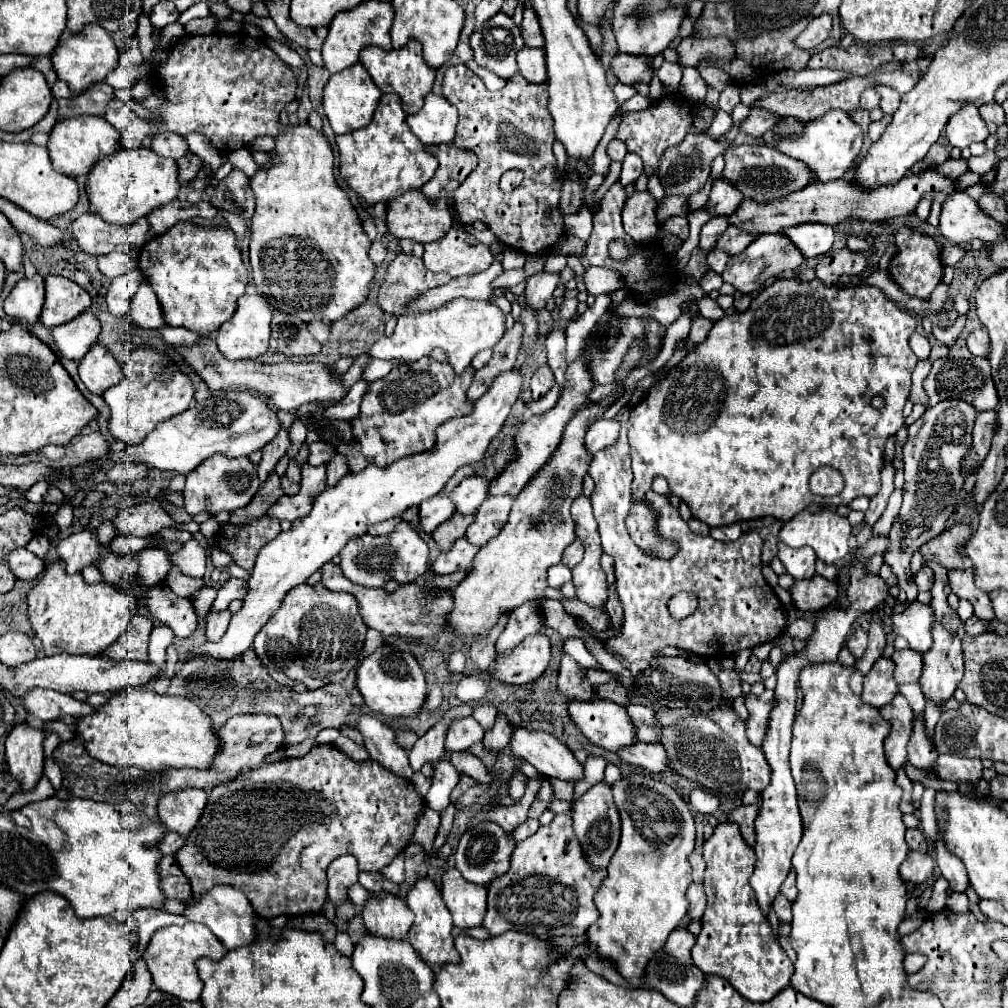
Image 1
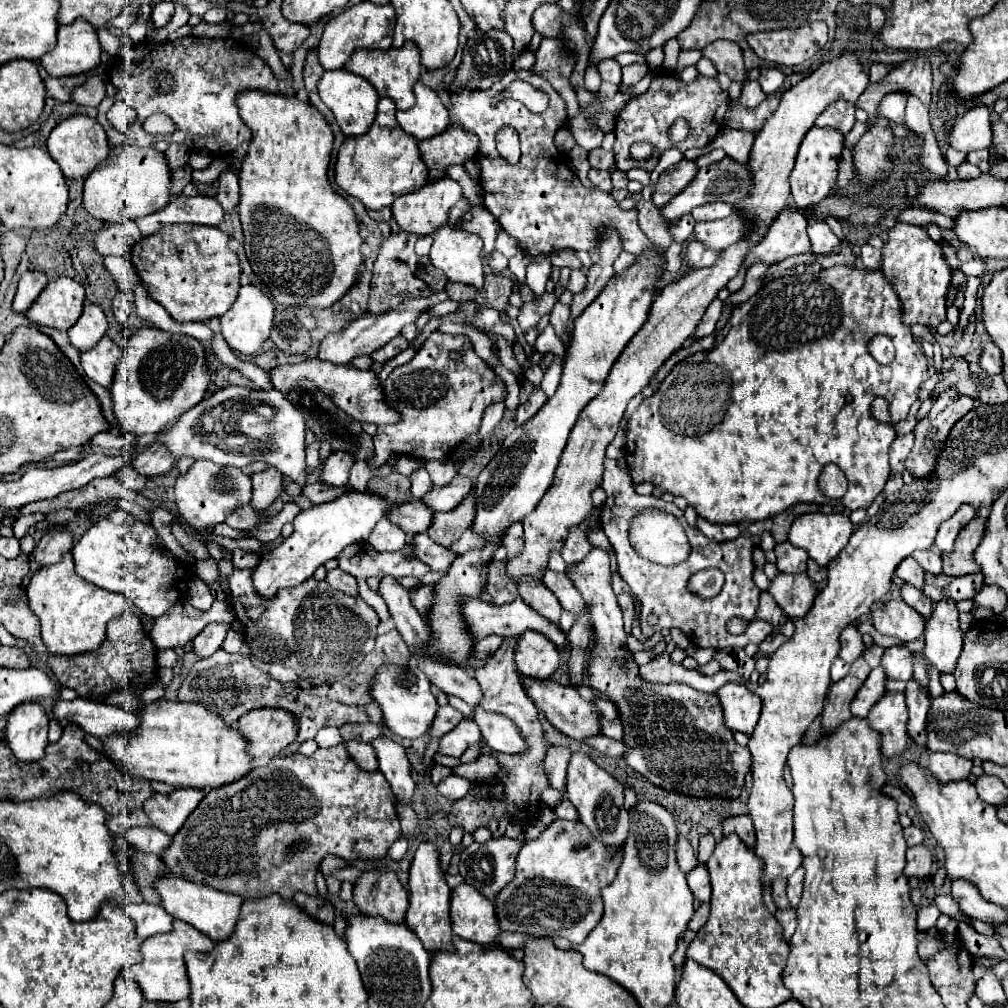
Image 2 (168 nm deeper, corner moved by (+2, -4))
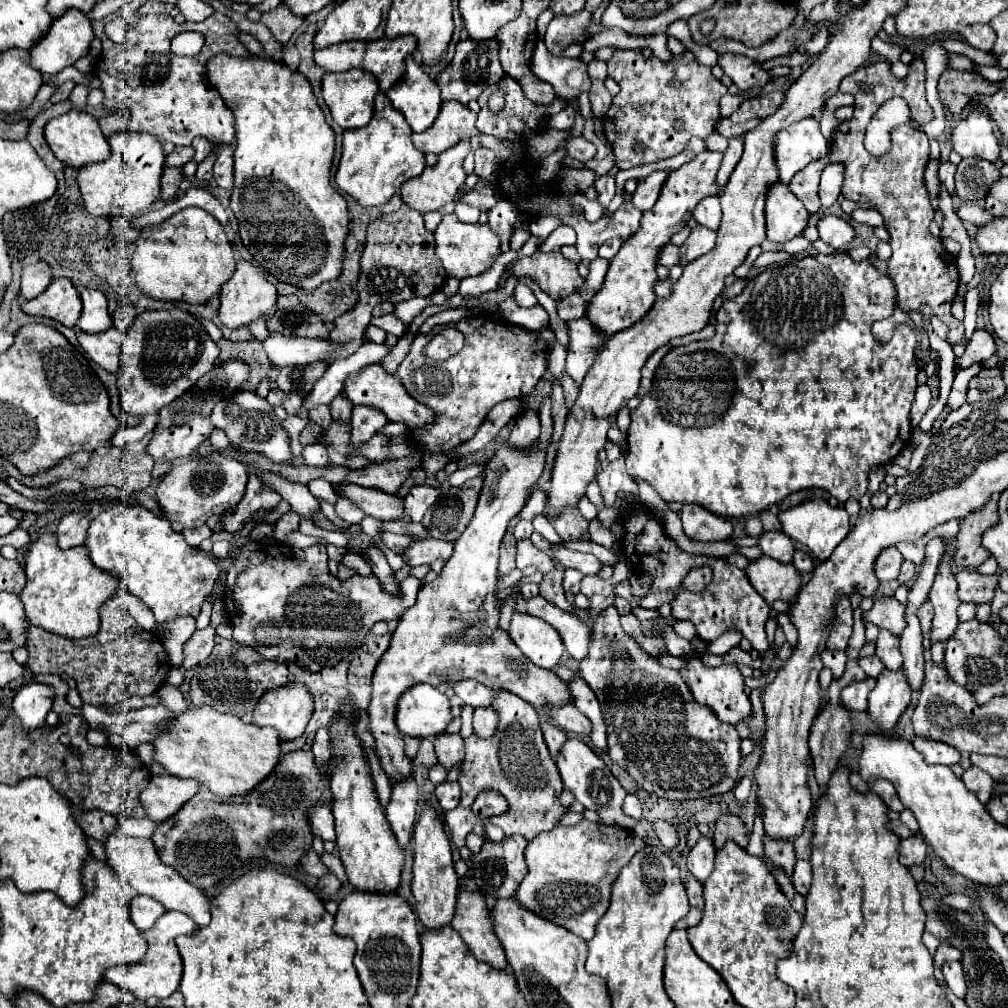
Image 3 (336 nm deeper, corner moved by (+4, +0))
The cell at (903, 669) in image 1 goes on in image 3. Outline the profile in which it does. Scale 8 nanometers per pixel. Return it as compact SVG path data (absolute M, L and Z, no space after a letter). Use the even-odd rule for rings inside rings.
M881 631L879 637L877 637L877 651L875 655L883 661L883 665L891 671L897 671L901 669L903 665L903 659L901 659L901 653L899 653L899 637L889 633L889 631Z

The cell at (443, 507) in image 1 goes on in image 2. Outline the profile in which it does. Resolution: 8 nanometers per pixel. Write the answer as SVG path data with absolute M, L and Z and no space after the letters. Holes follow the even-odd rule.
M411 499L403 505L391 505L391 511L387 511L387 519L399 529L403 529L409 537L425 533L431 525L431 517L433 511L419 499Z

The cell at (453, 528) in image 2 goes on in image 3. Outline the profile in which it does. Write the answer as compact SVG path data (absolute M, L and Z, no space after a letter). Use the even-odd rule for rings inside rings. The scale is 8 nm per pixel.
M477 475L467 479L461 487L451 487L437 503L425 513L423 527L433 539L455 541L473 519L477 497L481 491L483 477Z

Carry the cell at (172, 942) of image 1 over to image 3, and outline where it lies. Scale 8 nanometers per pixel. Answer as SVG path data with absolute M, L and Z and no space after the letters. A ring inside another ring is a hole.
M167 911L157 921L157 927L151 927L149 931L143 931L143 935L149 943L149 949L147 949L145 957L137 963L131 963L131 965L117 965L117 967L107 969L105 979L113 981L115 985L119 985L123 989L127 989L137 999L149 999L149 997L165 999L165 997L173 995L177 991L181 975L183 975L183 961L181 961L181 955L175 947L175 937L177 935L191 935L193 929L197 929L197 925L187 915L181 915L179 911Z

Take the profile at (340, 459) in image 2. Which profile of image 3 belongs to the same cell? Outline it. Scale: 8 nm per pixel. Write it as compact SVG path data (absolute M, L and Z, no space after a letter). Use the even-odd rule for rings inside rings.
M353 407L353 413L351 413L351 441L349 441L349 447L353 453L349 455L355 455L383 425L385 425L385 415L381 415L381 411L373 411L373 407Z

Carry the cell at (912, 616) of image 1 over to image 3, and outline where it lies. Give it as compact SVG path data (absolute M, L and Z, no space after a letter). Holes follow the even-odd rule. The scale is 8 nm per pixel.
M895 597L877 599L873 609L867 613L867 621L895 635L901 635L905 629L905 605L901 605Z

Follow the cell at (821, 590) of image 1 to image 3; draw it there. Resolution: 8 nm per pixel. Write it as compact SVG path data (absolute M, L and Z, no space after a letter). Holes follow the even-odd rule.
M761 557L745 569L757 593L773 605L775 601L793 603L801 589L801 573L793 565L781 565L775 559Z

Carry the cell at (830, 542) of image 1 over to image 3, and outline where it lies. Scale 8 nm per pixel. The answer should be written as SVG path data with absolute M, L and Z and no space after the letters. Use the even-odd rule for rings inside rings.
M819 499L805 501L805 503L797 505L797 507L781 511L779 513L779 523L781 523L781 529L783 529L785 535L789 535L791 539L795 539L795 541L803 543L805 547L809 547L809 551L819 561L829 559L833 549L845 539L845 535L851 529L849 515L847 515L847 511L843 507L831 507L827 501L819 501Z

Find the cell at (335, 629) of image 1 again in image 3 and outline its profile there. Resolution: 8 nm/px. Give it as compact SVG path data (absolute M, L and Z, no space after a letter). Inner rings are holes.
M277 539L249 541L233 559L229 555L221 559L219 567L227 577L225 609L233 625L233 639L253 647L265 659L297 661L311 671L347 659L355 651L353 633L365 635L377 621L401 617L415 603L419 591L419 579L407 577L401 581L401 599L389 599L375 575L355 575L347 581L333 577L327 569L325 545L293 549ZM325 629L351 633L351 639L341 645L325 645Z

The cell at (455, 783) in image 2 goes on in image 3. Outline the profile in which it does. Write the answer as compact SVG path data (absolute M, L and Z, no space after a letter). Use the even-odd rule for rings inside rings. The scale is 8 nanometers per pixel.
M443 781L435 787L435 797L443 809L453 809L459 803L461 789L457 781Z

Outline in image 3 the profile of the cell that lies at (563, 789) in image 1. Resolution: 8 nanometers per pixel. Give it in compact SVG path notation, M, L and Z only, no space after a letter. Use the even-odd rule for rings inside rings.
M547 721L541 723L541 731L543 731L545 743L547 743L547 747L549 747L549 753L551 753L551 757L555 759L555 757L559 755L561 747L563 747L563 743L567 741L567 735L565 735L559 727L555 727L555 725L547 723Z

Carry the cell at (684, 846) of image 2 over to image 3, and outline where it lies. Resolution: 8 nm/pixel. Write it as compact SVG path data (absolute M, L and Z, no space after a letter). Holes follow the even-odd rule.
M655 821L653 829L655 829L655 833L657 833L657 837L665 849L675 849L679 845L679 835L671 823Z

